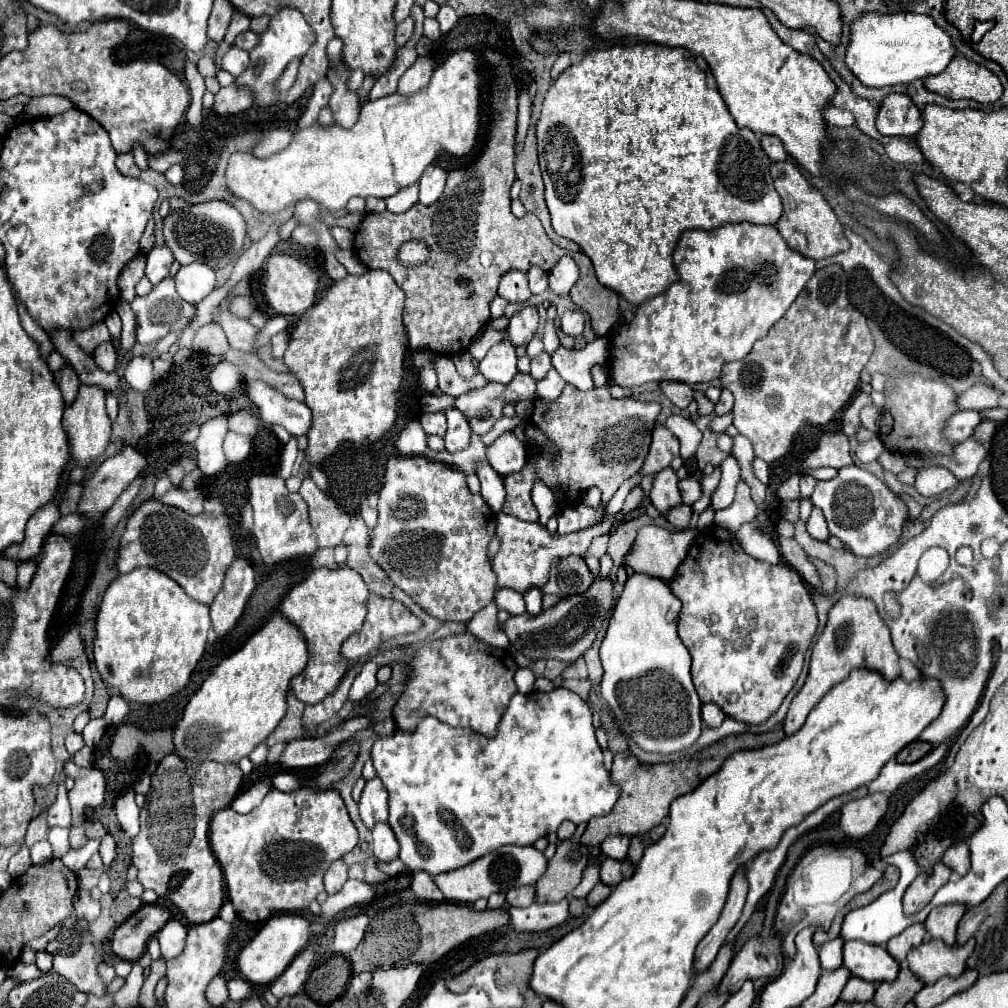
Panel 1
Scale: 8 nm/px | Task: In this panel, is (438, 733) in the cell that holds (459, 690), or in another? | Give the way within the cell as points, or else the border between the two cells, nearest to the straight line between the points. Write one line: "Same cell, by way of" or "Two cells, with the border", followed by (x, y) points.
Two cells, with the border (399, 728), (410, 731), (410, 729), (414, 729), (417, 722), (423, 716), (429, 715), (438, 718), (442, 723), (449, 726), (470, 728), (482, 734)

